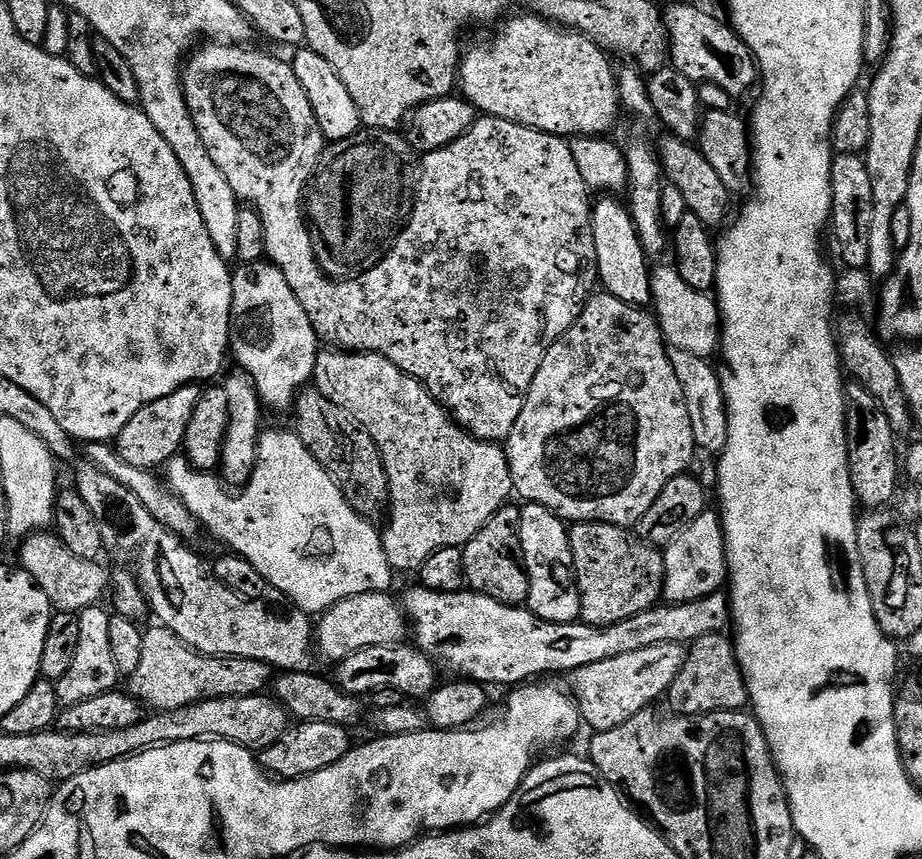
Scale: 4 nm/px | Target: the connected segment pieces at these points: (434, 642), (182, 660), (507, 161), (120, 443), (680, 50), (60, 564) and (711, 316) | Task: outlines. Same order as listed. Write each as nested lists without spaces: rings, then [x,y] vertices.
[[[415,586],[409,590],[405,596],[402,596],[402,607],[410,621],[411,631],[414,633],[415,647],[421,652],[425,652],[431,660],[436,661],[441,669],[444,668],[448,672],[453,672],[453,677],[463,678],[469,682],[475,682],[481,686],[489,686],[488,684],[512,684],[508,686],[520,686],[525,682],[535,681],[537,678],[548,678],[551,672],[565,672],[571,674],[577,672],[582,666],[594,666],[594,662],[606,662],[606,658],[618,658],[621,654],[630,654],[634,650],[646,650],[646,646],[658,646],[662,642],[670,642],[671,644],[683,644],[691,646],[695,644],[698,638],[706,638],[707,636],[718,636],[725,631],[724,627],[733,623],[732,619],[732,602],[729,593],[724,590],[707,594],[705,597],[698,598],[696,601],[682,601],[680,603],[661,602],[655,608],[646,610],[642,614],[634,614],[634,618],[626,618],[617,624],[607,624],[601,628],[596,628],[593,624],[585,624],[577,622],[574,624],[559,624],[558,622],[546,622],[542,618],[538,618],[533,612],[528,611],[527,607],[517,606],[515,604],[503,604],[494,598],[484,596],[481,592],[473,592],[471,590],[461,590],[458,592],[435,592],[423,586]]]
[[[155,627],[144,632],[142,662],[138,662],[138,670],[134,670],[130,678],[131,695],[135,696],[145,709],[165,712],[166,710],[178,710],[178,706],[190,706],[194,702],[202,702],[210,698],[259,696],[267,689],[264,688],[267,684],[269,687],[273,683],[274,669],[271,664],[237,656],[204,656],[201,652],[195,652],[190,645],[183,644],[169,628]]]
[[[208,42],[197,47],[187,57],[182,68],[184,97],[208,156],[214,158],[214,166],[218,166],[218,170],[226,174],[226,182],[230,182],[230,190],[234,190],[237,201],[256,207],[256,212],[264,223],[264,248],[268,251],[267,259],[275,264],[278,270],[282,270],[286,282],[290,282],[290,290],[294,290],[294,298],[298,298],[302,310],[306,310],[306,318],[310,318],[317,337],[323,343],[324,340],[328,343],[325,345],[336,350],[376,352],[379,356],[385,356],[407,376],[419,380],[464,431],[477,436],[479,440],[507,441],[508,435],[514,430],[514,422],[518,422],[518,414],[522,414],[522,406],[534,382],[534,374],[538,374],[538,366],[542,366],[542,358],[546,358],[550,346],[554,346],[554,342],[558,342],[558,338],[562,338],[562,334],[566,334],[566,330],[570,330],[570,326],[578,322],[582,310],[598,288],[596,247],[592,233],[594,200],[586,182],[582,182],[582,173],[578,171],[578,162],[574,162],[571,143],[563,136],[539,132],[527,128],[524,124],[515,124],[497,116],[481,115],[472,124],[471,130],[462,134],[462,138],[423,157],[422,167],[418,172],[419,203],[412,209],[408,227],[401,232],[383,262],[374,266],[369,272],[362,273],[361,276],[353,276],[351,280],[333,280],[324,274],[320,269],[320,263],[316,260],[310,225],[302,207],[306,189],[317,164],[320,163],[320,157],[324,154],[326,147],[324,135],[314,118],[310,98],[306,98],[306,90],[302,90],[302,82],[298,82],[291,63],[287,59],[279,60],[268,52],[259,52],[252,47],[219,42]]]
[[[187,384],[174,390],[174,394],[166,394],[166,398],[158,398],[158,402],[142,406],[142,410],[138,410],[138,414],[134,414],[134,418],[122,426],[114,441],[115,450],[122,462],[130,462],[130,466],[149,470],[163,469],[181,451],[190,414],[198,406],[201,395],[197,385]]]
[[[672,4],[662,12],[668,31],[670,64],[696,85],[713,84],[728,96],[744,96],[761,79],[756,55],[746,46],[731,23],[711,16],[696,4]]]
[[[48,530],[33,532],[23,541],[20,548],[19,567],[24,568],[42,586],[46,598],[50,598],[56,612],[75,612],[79,614],[87,608],[97,607],[105,599],[110,588],[110,572],[103,568],[103,563],[83,560],[74,554],[60,540],[60,537]]]
[[[675,266],[651,269],[652,303],[654,315],[664,333],[667,343],[675,348],[686,350],[690,354],[698,354],[705,358],[715,357],[722,344],[722,321],[720,306],[707,292],[694,290],[682,282],[682,274],[678,274]]]

